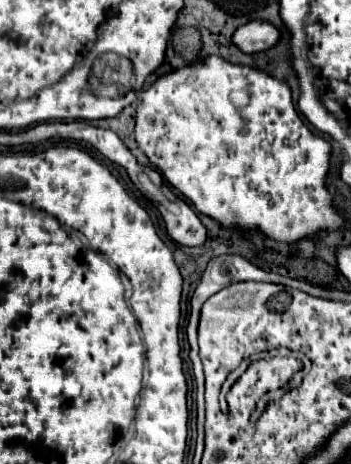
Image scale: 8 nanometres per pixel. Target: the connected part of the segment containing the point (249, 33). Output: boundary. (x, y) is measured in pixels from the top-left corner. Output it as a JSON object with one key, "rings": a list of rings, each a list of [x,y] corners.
{"rings":[[[251,21],[239,27],[239,31],[235,31],[233,35],[235,45],[243,53],[257,53],[257,51],[271,49],[277,45],[279,39],[281,39],[279,29],[267,21]]]}

